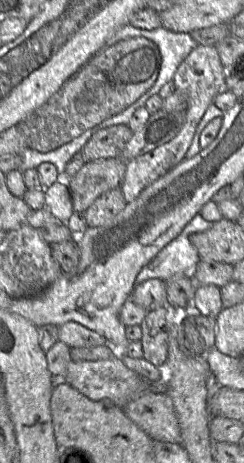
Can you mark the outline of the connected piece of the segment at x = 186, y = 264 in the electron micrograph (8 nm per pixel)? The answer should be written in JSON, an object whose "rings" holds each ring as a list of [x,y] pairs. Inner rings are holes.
{"rings":[[[197,213],[181,233],[141,269],[136,277],[136,285],[153,278],[167,280],[176,274],[190,274],[200,260],[190,236],[207,230],[211,225]]]}

